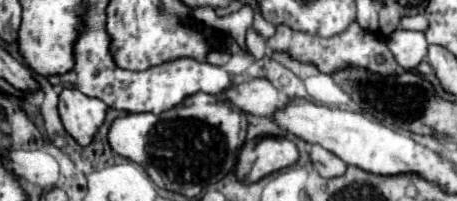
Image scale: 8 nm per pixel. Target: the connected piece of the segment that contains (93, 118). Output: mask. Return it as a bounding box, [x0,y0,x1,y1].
[59,88,107,144]

